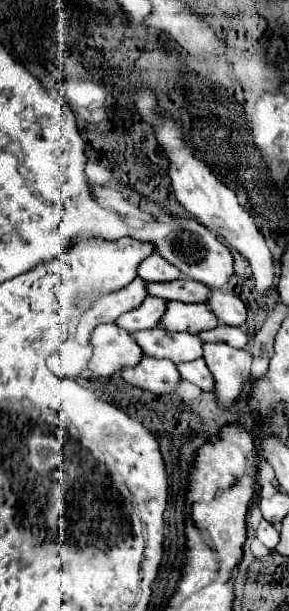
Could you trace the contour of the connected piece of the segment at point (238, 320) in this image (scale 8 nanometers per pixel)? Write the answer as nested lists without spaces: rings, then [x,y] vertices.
[[[213,290],[209,294],[207,306],[211,306],[211,312],[223,324],[229,324],[229,326],[243,326],[245,324],[247,308],[235,294],[225,294],[225,292]]]

